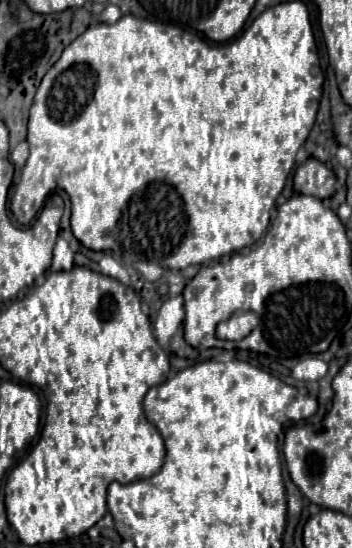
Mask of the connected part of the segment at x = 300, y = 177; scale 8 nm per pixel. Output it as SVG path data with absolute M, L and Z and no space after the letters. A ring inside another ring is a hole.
M309 158L301 164L293 176L295 192L315 196L315 198L331 198L335 194L335 174L323 162Z

